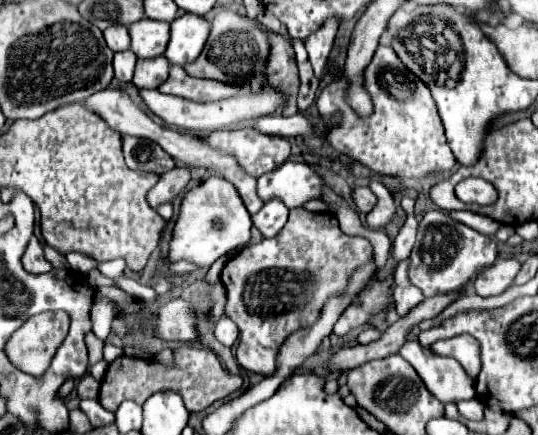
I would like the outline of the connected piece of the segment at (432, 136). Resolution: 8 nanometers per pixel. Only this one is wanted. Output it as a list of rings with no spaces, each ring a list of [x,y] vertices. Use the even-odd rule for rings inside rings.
[[[379,46],[367,72],[363,72],[363,88],[367,88],[373,100],[373,114],[363,118],[355,116],[343,100],[343,88],[347,84],[329,84],[321,90],[315,100],[321,116],[335,112],[343,114],[343,122],[329,132],[329,144],[339,154],[345,154],[381,176],[395,176],[401,180],[409,178],[431,178],[437,174],[451,172],[455,168],[455,156],[447,146],[443,122],[435,108],[435,100],[429,88],[399,60],[393,48]]]

